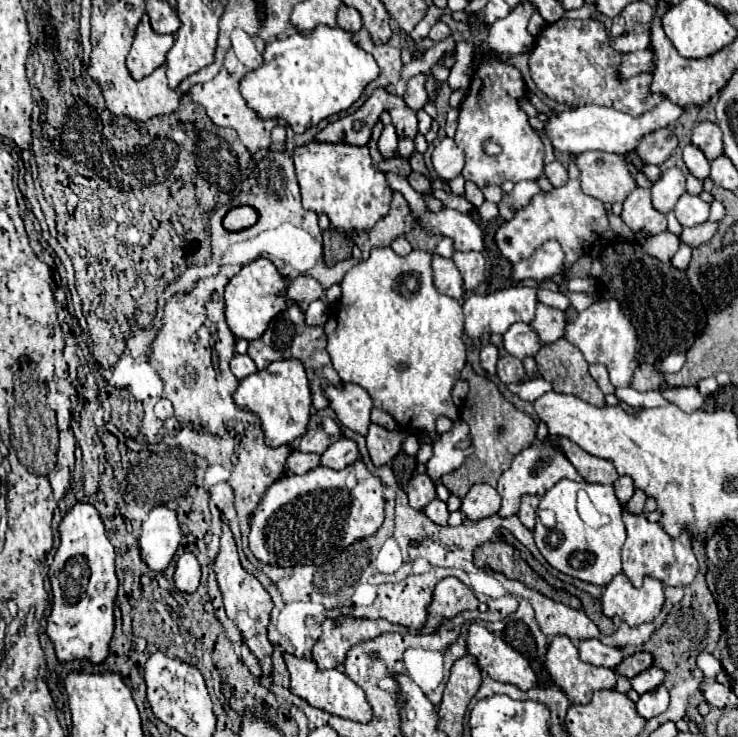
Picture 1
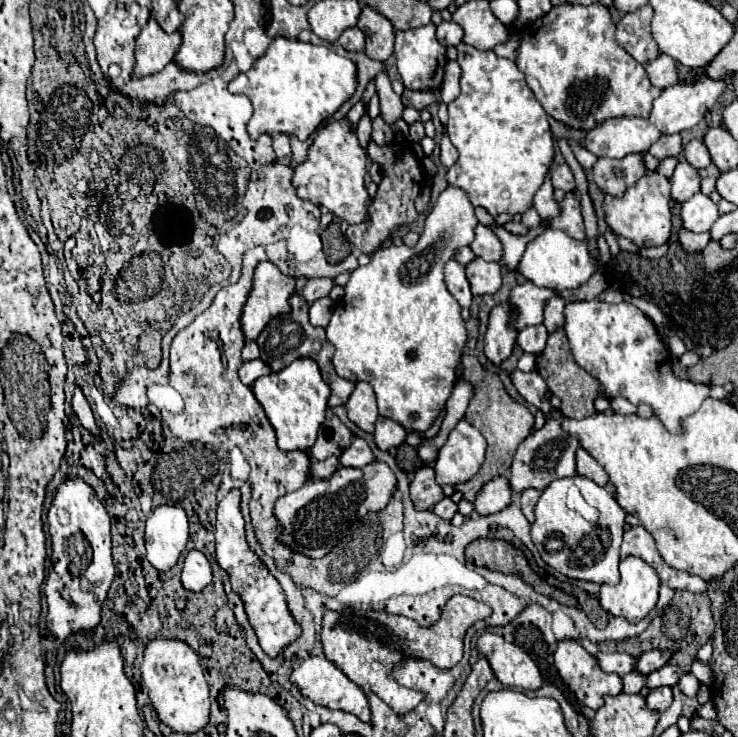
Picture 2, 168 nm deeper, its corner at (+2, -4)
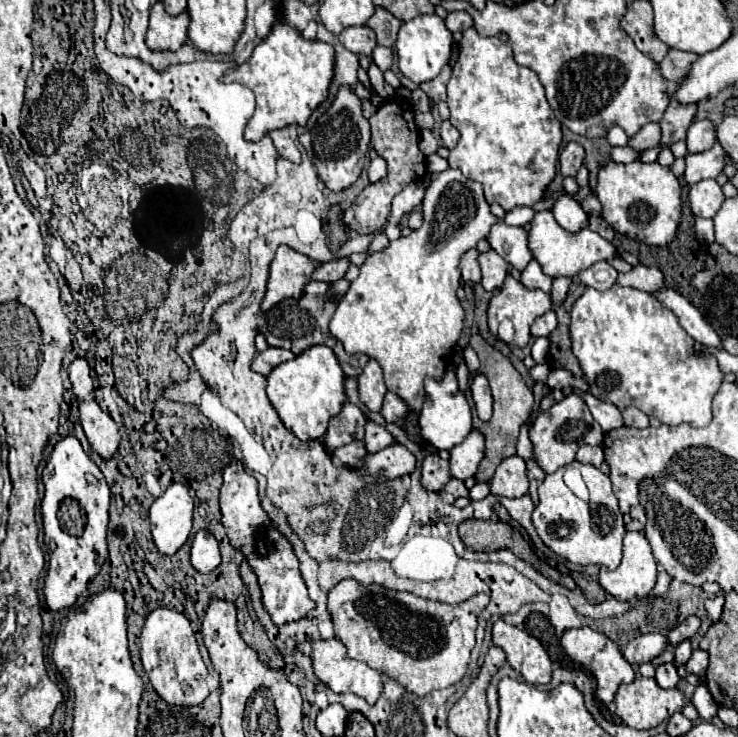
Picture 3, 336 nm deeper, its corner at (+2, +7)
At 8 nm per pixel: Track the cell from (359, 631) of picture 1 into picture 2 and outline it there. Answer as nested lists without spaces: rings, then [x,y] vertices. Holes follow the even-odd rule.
[[[454,596],[444,606],[444,612],[436,624],[430,628],[422,628],[416,620],[406,616],[390,616],[378,610],[358,610],[358,612],[332,612],[328,610],[322,620],[322,646],[328,660],[336,662],[342,672],[354,680],[358,686],[368,688],[378,694],[396,714],[412,712],[420,700],[424,700],[424,692],[406,688],[392,678],[394,664],[400,664],[404,658],[428,660],[436,668],[450,670],[464,656],[464,636],[466,630],[486,616],[490,616],[490,608],[484,602],[478,602],[468,596]]]

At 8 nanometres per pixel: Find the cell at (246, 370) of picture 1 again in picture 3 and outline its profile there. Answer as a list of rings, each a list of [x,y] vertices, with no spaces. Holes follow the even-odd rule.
[[[268,347],[266,351],[258,353],[250,365],[252,371],[260,373],[260,375],[268,375],[272,367],[284,363],[284,361],[290,361],[294,357],[294,353],[286,351],[286,349],[276,349],[276,347]]]

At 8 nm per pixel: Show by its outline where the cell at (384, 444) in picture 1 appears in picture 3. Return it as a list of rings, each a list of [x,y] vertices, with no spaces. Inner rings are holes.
[[[386,393],[384,397],[384,405],[382,405],[382,417],[386,419],[386,423],[396,423],[398,419],[402,419],[406,415],[408,407],[406,403],[396,395],[396,393]]]

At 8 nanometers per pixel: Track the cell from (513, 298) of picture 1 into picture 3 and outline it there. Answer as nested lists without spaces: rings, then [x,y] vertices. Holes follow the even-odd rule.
[[[530,261],[526,265],[526,269],[520,275],[520,283],[528,289],[540,289],[544,293],[550,293],[550,289],[552,289],[552,279],[542,273],[542,269],[536,261]]]

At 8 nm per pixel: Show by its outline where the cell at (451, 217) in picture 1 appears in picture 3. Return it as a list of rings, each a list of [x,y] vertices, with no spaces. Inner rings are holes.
[[[500,221],[492,225],[486,241],[502,259],[506,259],[518,271],[522,271],[532,261],[532,253],[528,249],[528,233],[522,227],[510,227]]]

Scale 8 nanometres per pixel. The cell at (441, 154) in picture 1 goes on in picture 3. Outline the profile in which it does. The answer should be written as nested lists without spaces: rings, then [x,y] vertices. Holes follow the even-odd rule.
[[[444,121],[444,123],[442,123],[442,127],[440,127],[440,137],[442,137],[444,147],[454,149],[454,147],[456,147],[456,143],[458,143],[458,139],[460,139],[460,133],[450,125],[450,121]]]

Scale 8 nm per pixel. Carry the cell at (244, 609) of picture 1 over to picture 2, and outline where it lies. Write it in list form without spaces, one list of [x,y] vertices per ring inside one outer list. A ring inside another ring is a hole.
[[[232,488],[228,494],[222,496],[218,504],[218,520],[216,520],[216,558],[222,570],[228,572],[232,588],[240,594],[246,614],[250,618],[250,624],[256,630],[256,636],[260,640],[262,650],[268,656],[276,656],[284,646],[294,642],[302,628],[300,624],[290,616],[286,594],[282,592],[282,586],[278,580],[270,574],[270,570],[260,562],[260,558],[250,550],[246,542],[246,524],[240,512],[240,490]]]

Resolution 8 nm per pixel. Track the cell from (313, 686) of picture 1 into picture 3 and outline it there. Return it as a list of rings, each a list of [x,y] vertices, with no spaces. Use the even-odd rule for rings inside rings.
[[[328,639],[328,641],[314,641],[314,643],[302,643],[298,645],[298,649],[310,657],[312,661],[312,669],[314,669],[314,675],[326,685],[330,687],[334,693],[354,693],[362,699],[366,699],[368,705],[374,705],[378,695],[382,693],[382,681],[380,681],[380,673],[370,669],[366,663],[360,663],[360,661],[354,661],[348,657],[346,653],[346,647],[342,645],[342,641],[338,639]]]

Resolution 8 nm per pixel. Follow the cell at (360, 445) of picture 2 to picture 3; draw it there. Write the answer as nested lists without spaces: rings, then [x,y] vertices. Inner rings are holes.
[[[372,421],[366,423],[364,445],[366,445],[368,453],[376,453],[376,451],[380,451],[380,449],[384,449],[384,447],[388,447],[392,443],[394,443],[394,439],[392,439],[392,435],[384,427],[380,427],[380,425],[372,423]]]

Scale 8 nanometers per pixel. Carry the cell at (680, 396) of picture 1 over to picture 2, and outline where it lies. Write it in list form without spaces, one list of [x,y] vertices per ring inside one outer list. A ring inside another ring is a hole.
[[[598,298],[568,302],[564,314],[570,350],[576,362],[598,380],[602,396],[608,400],[622,396],[634,406],[644,402],[652,406],[668,432],[682,434],[682,420],[692,416],[710,396],[710,386],[674,376],[670,352],[660,340],[652,320],[632,302],[608,304]]]

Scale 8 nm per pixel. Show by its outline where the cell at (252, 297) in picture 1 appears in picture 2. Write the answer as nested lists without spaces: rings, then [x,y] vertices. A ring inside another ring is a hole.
[[[260,262],[254,272],[254,288],[242,312],[242,332],[256,340],[262,328],[278,314],[290,310],[288,298],[296,292],[296,278],[286,276],[272,262]]]

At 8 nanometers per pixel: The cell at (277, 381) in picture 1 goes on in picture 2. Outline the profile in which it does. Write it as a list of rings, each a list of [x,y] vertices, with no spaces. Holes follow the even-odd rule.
[[[298,358],[288,368],[258,378],[252,390],[276,430],[280,450],[308,450],[314,446],[318,428],[326,420],[330,386],[312,358]]]

